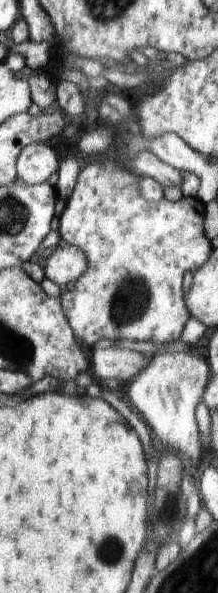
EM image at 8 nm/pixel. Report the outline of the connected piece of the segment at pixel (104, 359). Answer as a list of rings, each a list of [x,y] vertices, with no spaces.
[[[97,348],[92,351],[91,369],[101,380],[117,379],[127,382],[145,370],[152,358],[133,350],[114,348]]]

